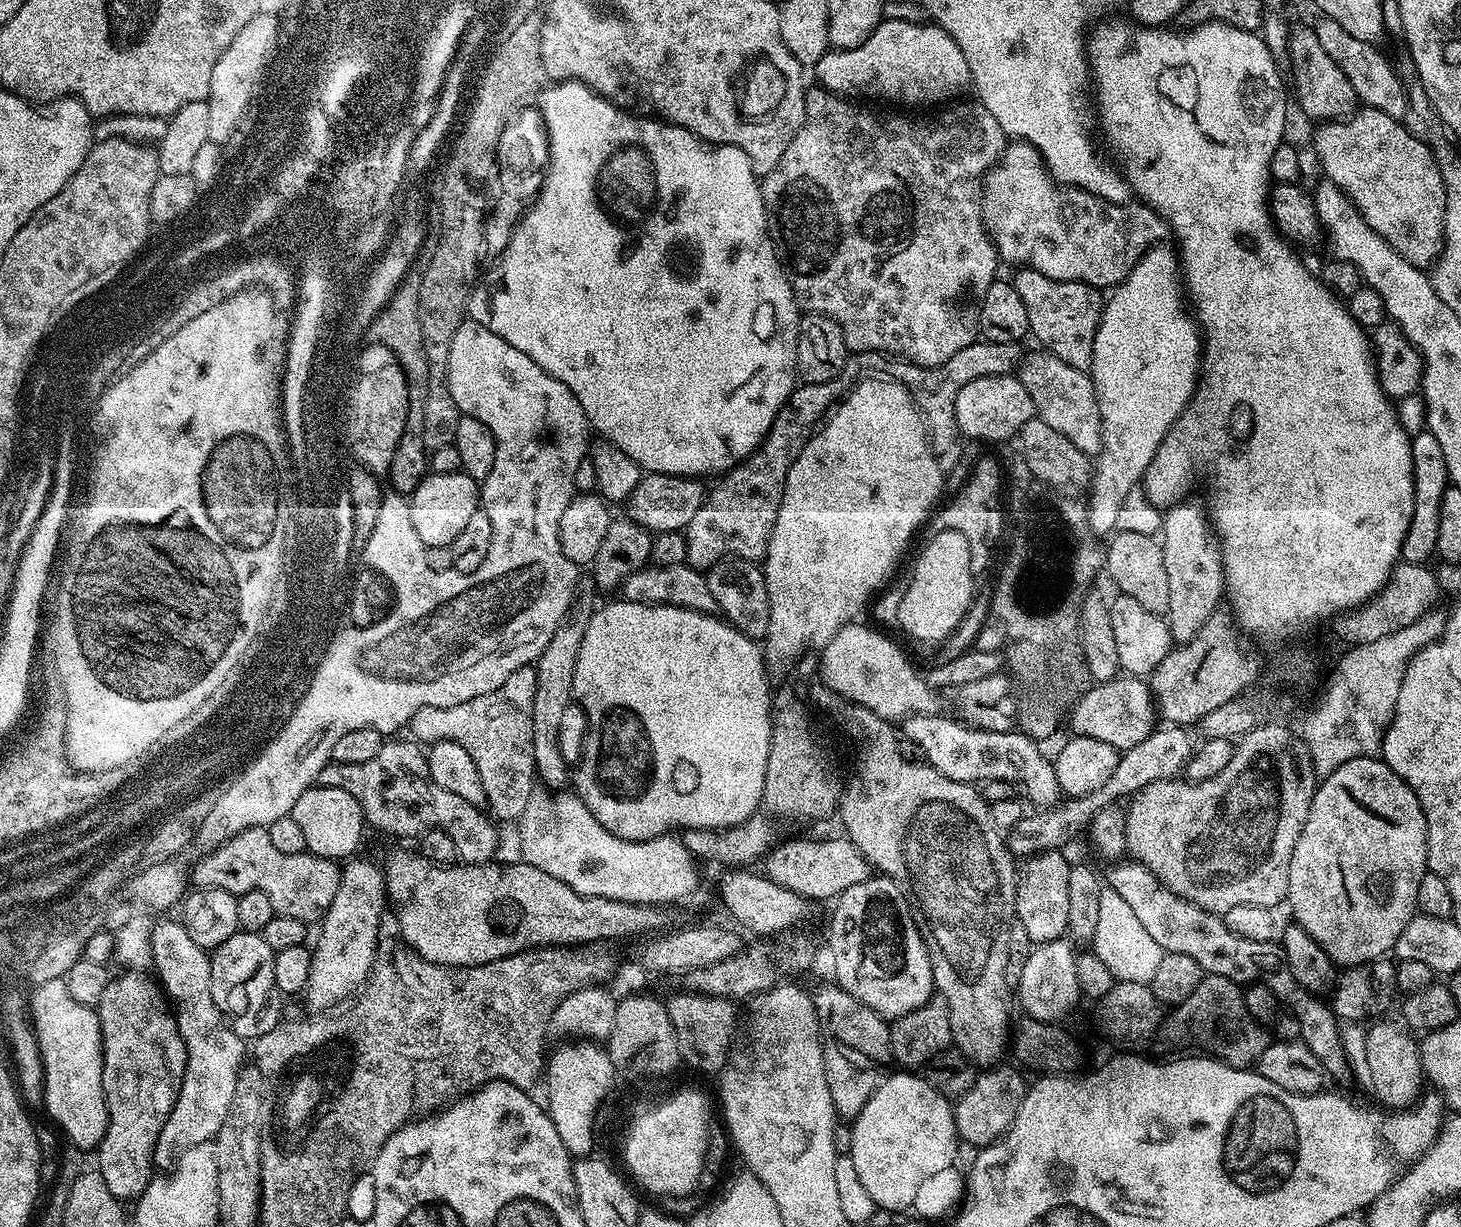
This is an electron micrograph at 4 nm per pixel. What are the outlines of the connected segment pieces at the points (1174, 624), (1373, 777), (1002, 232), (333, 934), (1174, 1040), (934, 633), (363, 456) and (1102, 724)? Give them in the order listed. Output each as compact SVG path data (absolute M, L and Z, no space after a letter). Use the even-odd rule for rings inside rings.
M1189 502L1173 505L1164 520L1164 540L1161 541L1163 561L1169 575L1170 606L1166 613L1168 628L1175 643L1194 638L1222 602L1224 586L1223 549L1215 532L1208 526L1203 510Z
M1363 756L1354 758L1350 762L1342 762L1331 774L1323 777L1312 799L1312 806L1308 820L1294 848L1292 859L1292 878L1288 885L1287 907L1292 907L1292 916L1299 927L1304 928L1313 938L1327 950L1337 965L1355 966L1368 961L1387 957L1396 947L1399 936L1405 927L1412 921L1417 911L1418 882L1422 882L1425 872L1428 871L1428 823L1424 820L1420 800L1416 791L1406 783L1399 774L1382 758Z
M1012 142L1005 147L1002 159L986 177L983 195L988 230L1003 263L1005 260L1015 266L1027 266L1055 280L1091 284L1097 290L1111 289L1125 280L1149 248L1157 247L1170 236L1162 226L1164 218L1143 202L1111 204L1093 192L1053 180L1037 148L1023 142Z
M349 859L343 865L340 888L323 913L324 925L320 928L316 948L311 949L312 961L306 997L308 996L308 1004L312 1008L332 1008L344 999L347 1001L355 997L363 989L364 981L372 972L376 946L382 940L380 896L382 900L384 873L379 863L356 859Z
M1205 975L1204 981L1186 998L1186 1002L1175 1005L1162 1024L1162 1036L1174 1047L1183 1044L1201 1044L1213 1057L1235 1068L1248 1068L1255 1065L1260 1055L1267 1050L1270 1032L1259 1028L1253 1009L1244 1001L1241 985L1232 983L1230 978ZM1269 1036L1269 1037L1268 1037ZM1209 1048L1209 1049L1208 1049Z
M937 531L936 536L928 540L928 545L920 552L920 557L916 560L916 565L912 568L912 581L908 587L903 589L906 596L902 601L902 606L898 606L894 612L895 618L900 619L900 624L916 640L936 640L945 641L949 635L959 626L968 609L972 606L974 599L974 587L969 583L972 574L970 564L970 542L957 532Z
M381 344L365 347L364 360L358 363L360 384L352 392L352 412L348 412L348 432L352 432L354 450L350 456L359 467L373 474L387 473L396 457L398 442L410 424L408 385L398 358ZM360 436L364 436L364 448Z
M1121 675L1105 684L1093 683L1070 713L1072 732L1077 736L1106 742L1117 750L1138 746L1158 724L1158 705L1151 687L1143 679ZM1157 720L1157 721L1156 721Z

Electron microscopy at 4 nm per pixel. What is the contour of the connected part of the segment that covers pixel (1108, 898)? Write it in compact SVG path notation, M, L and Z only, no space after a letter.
M1105 887L1099 903L1098 928L1094 937L1094 953L1112 971L1117 981L1129 980L1139 984L1148 984L1160 966L1162 950L1158 942L1146 932L1146 926L1138 922L1134 910L1130 905L1110 887Z

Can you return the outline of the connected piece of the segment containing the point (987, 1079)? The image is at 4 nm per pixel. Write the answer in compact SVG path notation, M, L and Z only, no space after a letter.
M992 1066L977 1075L974 1086L966 1090L954 1104L954 1122L956 1134L961 1141L973 1143L978 1149L986 1148L1003 1137L1018 1114L1018 1106L1022 1106L1022 1098L1026 1091L1025 1073L1019 1067L1000 1068Z

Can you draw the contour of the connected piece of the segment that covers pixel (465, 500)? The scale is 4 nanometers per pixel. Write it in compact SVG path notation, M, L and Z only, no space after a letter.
M462 470L441 476L428 474L411 489L408 505L414 530L418 530L418 538L425 549L447 549L454 538L462 534L466 521L481 507L480 484Z

